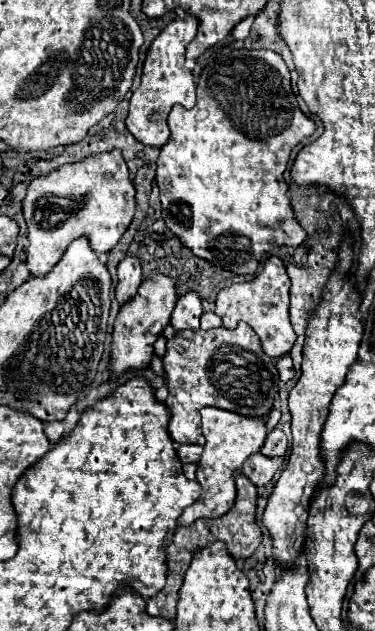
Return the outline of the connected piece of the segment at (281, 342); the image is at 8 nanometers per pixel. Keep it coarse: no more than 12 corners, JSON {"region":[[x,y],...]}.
{"region":[[282,259],[252,281],[224,287],[214,313],[248,323],[270,357],[292,349]]}

